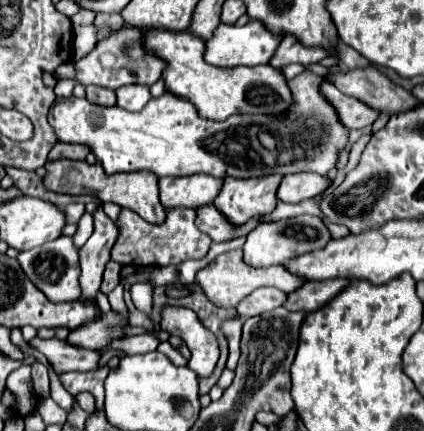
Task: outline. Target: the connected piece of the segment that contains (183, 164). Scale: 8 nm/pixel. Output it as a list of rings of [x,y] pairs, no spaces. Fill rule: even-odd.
[[[304,70],[294,80],[288,80],[292,94],[296,96],[296,108],[288,116],[248,116],[236,114],[224,122],[214,122],[200,118],[196,108],[170,92],[164,92],[158,98],[150,98],[150,102],[140,112],[128,112],[120,106],[98,106],[88,102],[86,98],[56,98],[50,112],[48,122],[52,124],[56,138],[68,144],[88,146],[90,152],[98,158],[98,162],[106,168],[108,174],[116,172],[134,172],[134,170],[150,170],[158,178],[164,176],[190,176],[196,172],[204,172],[216,178],[254,178],[266,174],[292,174],[292,172],[318,172],[328,174],[330,168],[338,164],[338,154],[344,150],[348,140],[348,130],[340,124],[334,108],[320,96],[318,84],[320,76]]]

